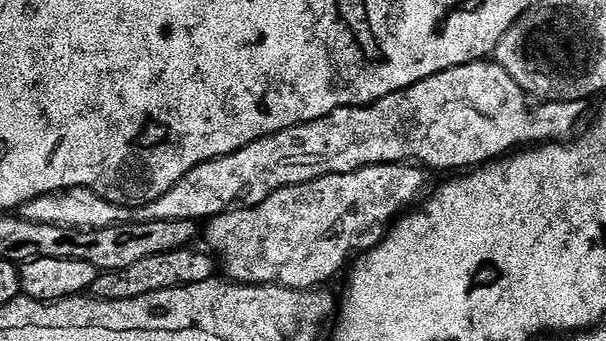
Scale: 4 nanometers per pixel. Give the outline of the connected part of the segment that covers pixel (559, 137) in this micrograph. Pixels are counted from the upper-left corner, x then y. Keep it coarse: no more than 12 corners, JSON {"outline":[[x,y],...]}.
{"outline":[[489,60],[200,163],[135,209],[76,187],[28,223],[197,221],[369,165],[481,167],[587,106]]}

